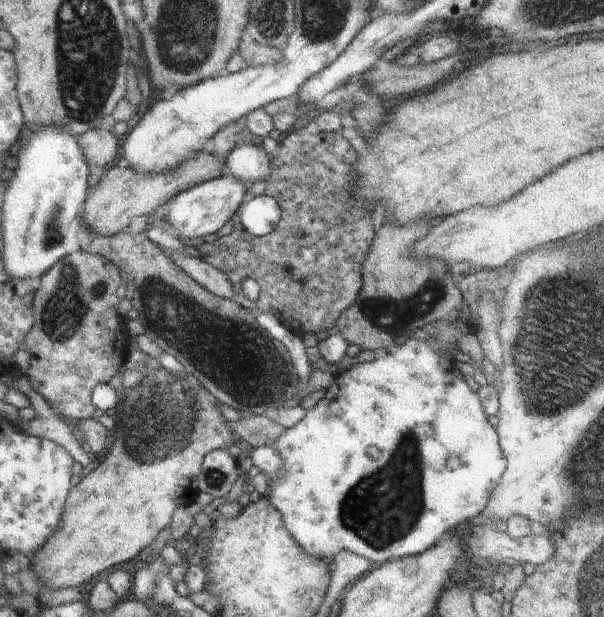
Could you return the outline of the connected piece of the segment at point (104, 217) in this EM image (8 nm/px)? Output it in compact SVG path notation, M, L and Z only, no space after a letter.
M198 152L198 156L186 160L186 164L178 166L174 172L148 174L130 168L126 160L118 159L106 175L89 188L82 206L79 224L87 226L92 234L98 236L114 236L128 229L133 218L152 213L159 204L168 204L173 197L194 188L197 184L222 176L225 158L216 154Z

